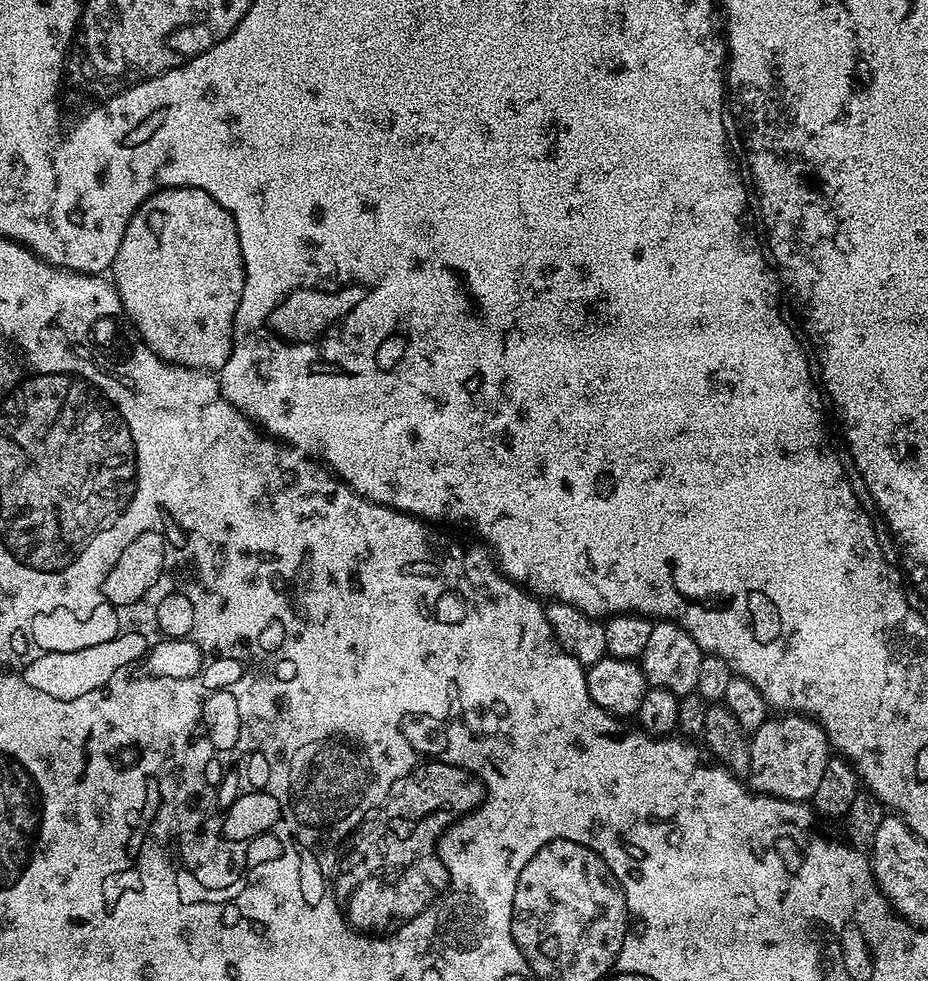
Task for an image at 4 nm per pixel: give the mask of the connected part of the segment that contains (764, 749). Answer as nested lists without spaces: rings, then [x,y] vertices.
[[[776,714],[765,720],[756,732],[751,733],[748,749],[748,787],[762,796],[779,800],[811,801],[814,790],[818,790],[822,770],[826,770],[830,759],[830,745],[824,729],[810,717],[799,714]]]

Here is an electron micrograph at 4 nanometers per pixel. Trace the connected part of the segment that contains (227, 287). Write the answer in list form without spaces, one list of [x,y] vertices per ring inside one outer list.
[[[162,188],[159,189],[130,218],[126,226],[126,234],[122,234],[122,246],[118,246],[118,254],[110,269],[110,280],[117,294],[120,305],[124,307],[124,316],[130,321],[140,337],[154,350],[162,360],[170,364],[180,364],[183,368],[201,370],[218,370],[230,358],[232,353],[232,323],[238,310],[238,302],[244,289],[244,259],[238,242],[238,230],[234,218],[218,201],[203,188]]]

